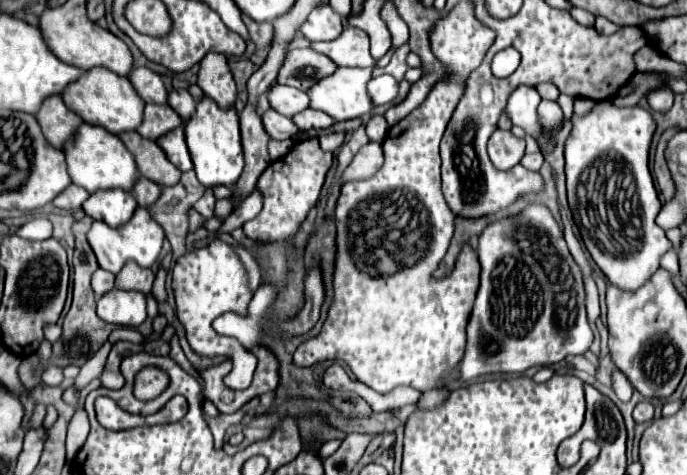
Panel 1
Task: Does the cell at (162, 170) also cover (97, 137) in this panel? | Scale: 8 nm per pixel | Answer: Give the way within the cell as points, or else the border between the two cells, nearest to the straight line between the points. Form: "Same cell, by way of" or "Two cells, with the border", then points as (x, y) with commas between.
Two cells, with the border (119, 135), (120, 140), (124, 142), (128, 150), (133, 154), (141, 177)

